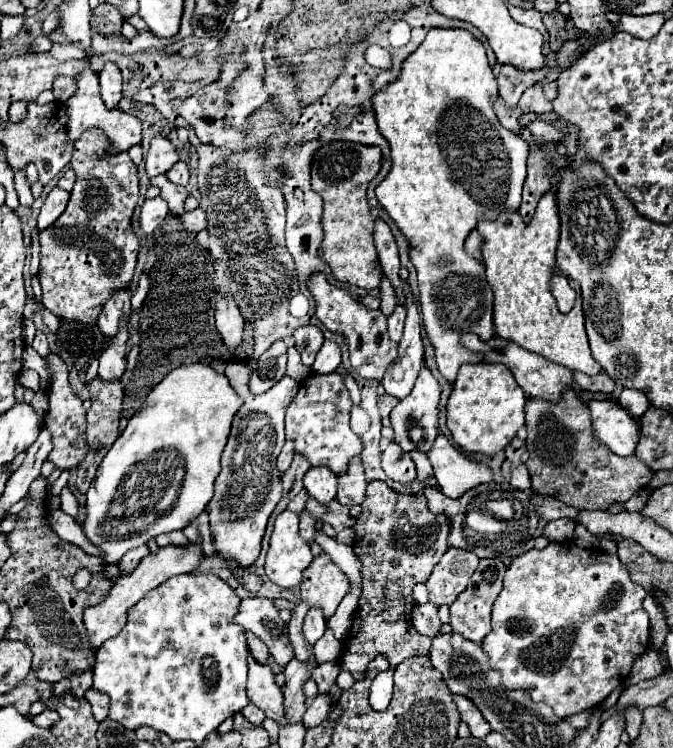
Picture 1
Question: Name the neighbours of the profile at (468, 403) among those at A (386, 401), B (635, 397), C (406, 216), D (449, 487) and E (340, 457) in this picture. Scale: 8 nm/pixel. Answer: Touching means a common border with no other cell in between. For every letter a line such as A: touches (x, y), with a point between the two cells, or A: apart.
A: apart
B: apart
C: touches (465, 363)
D: touches (463, 450)
E: apart

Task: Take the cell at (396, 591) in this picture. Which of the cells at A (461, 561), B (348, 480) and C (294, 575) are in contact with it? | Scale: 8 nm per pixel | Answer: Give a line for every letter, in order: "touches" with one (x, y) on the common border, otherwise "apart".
A: touches (435, 564)
B: touches (365, 493)
C: apart

